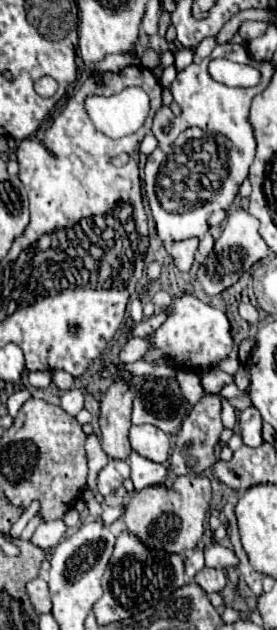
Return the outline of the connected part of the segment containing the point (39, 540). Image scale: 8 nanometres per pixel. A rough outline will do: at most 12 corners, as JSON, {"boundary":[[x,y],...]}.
{"boundary":[[62,520],[42,522],[32,543],[47,551],[67,530]]}

